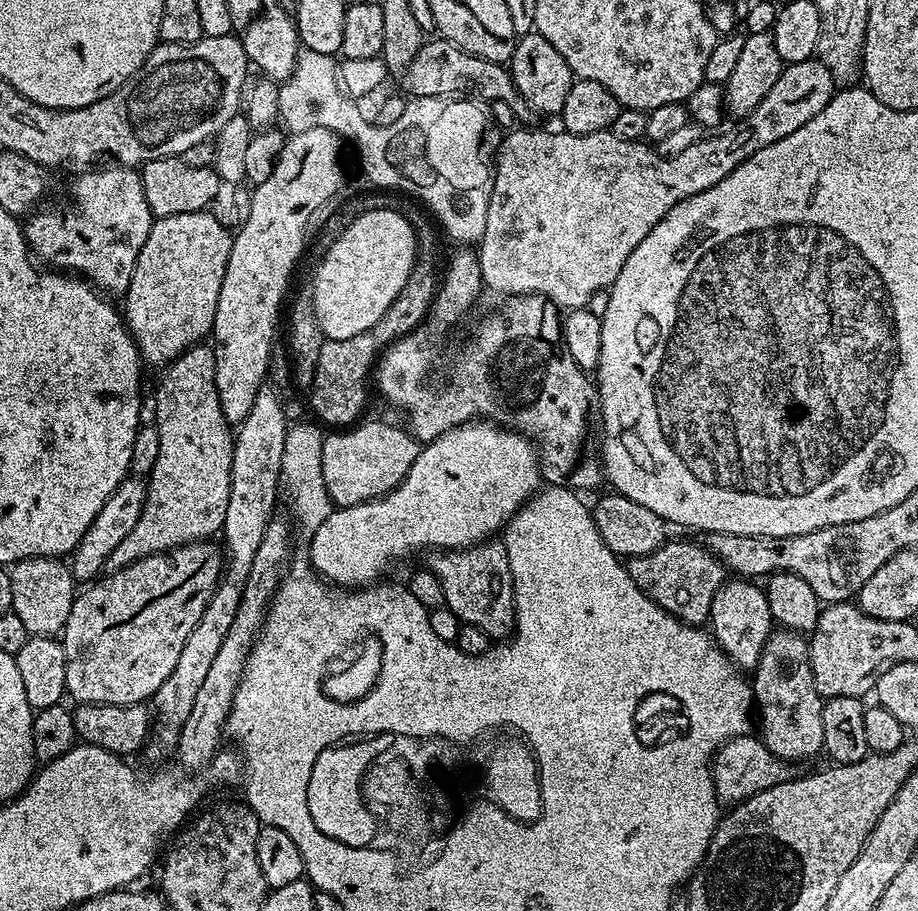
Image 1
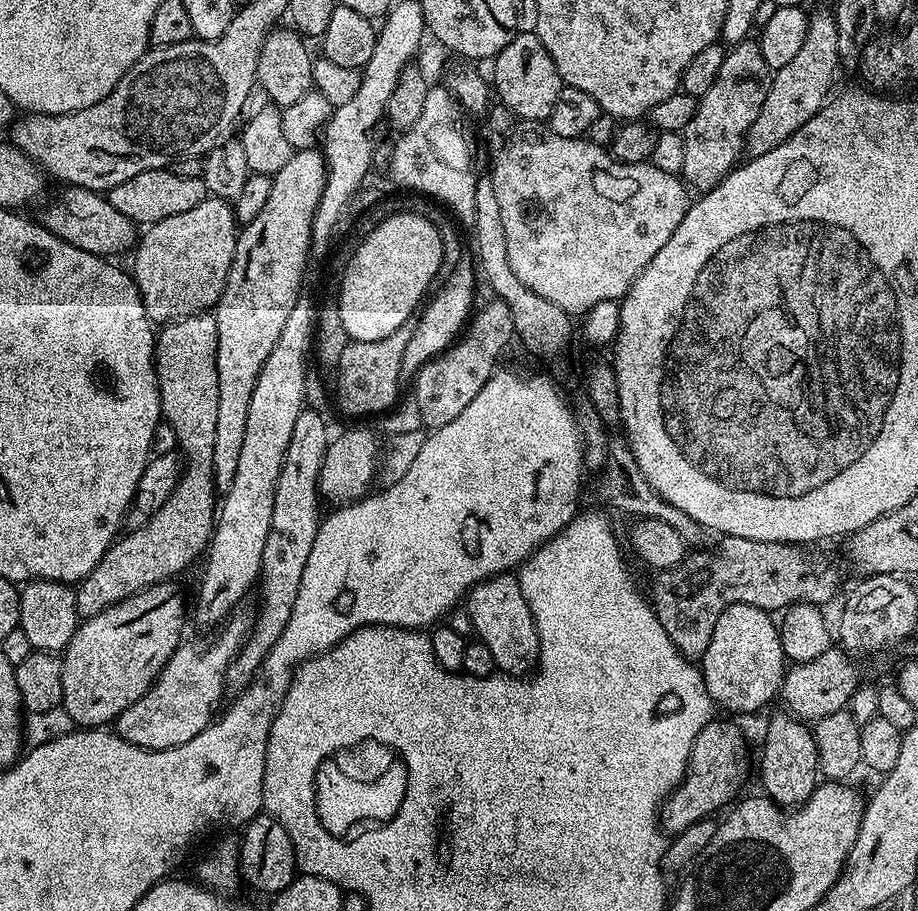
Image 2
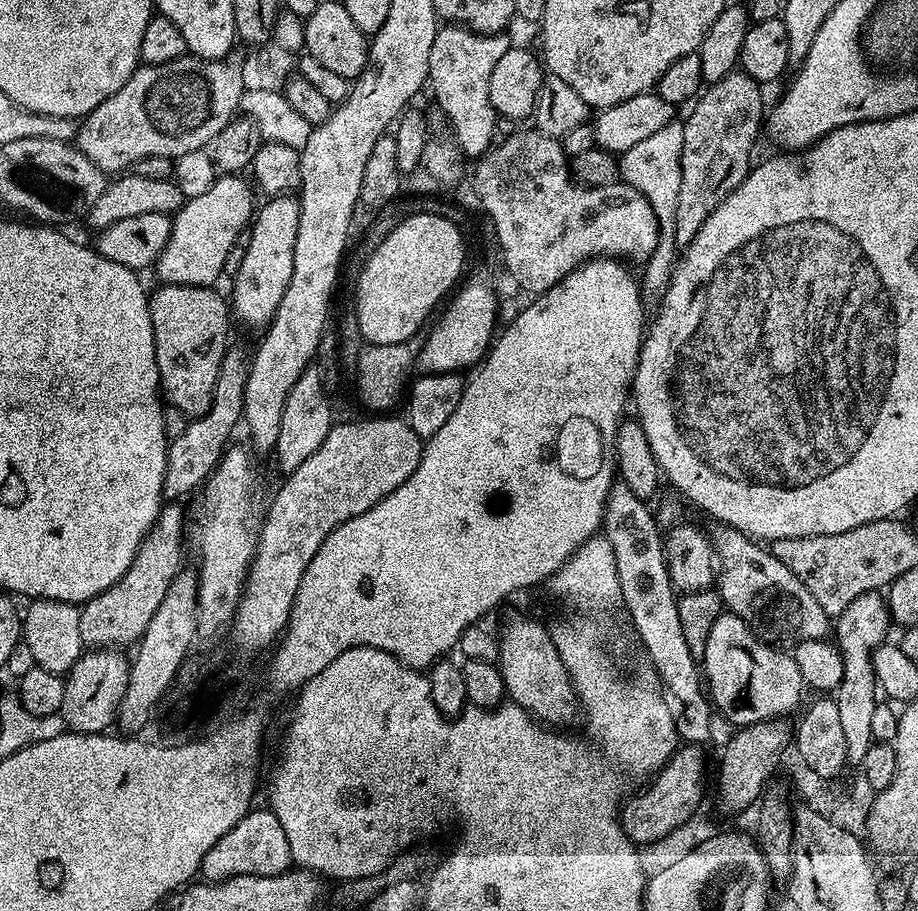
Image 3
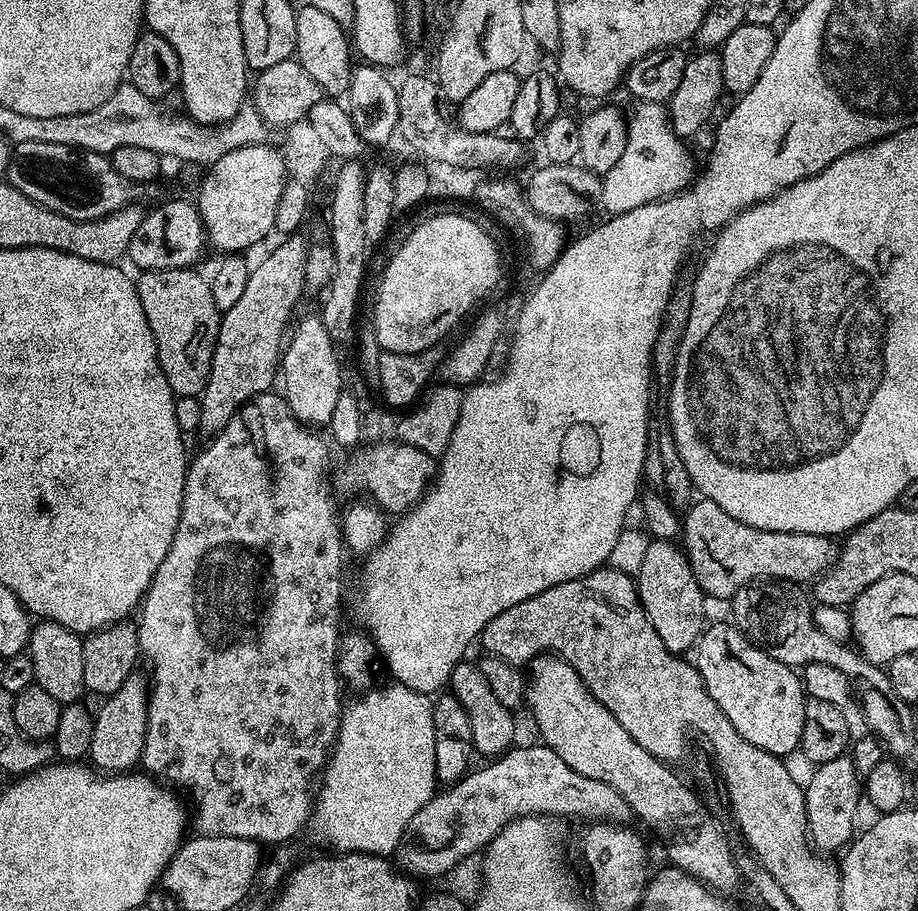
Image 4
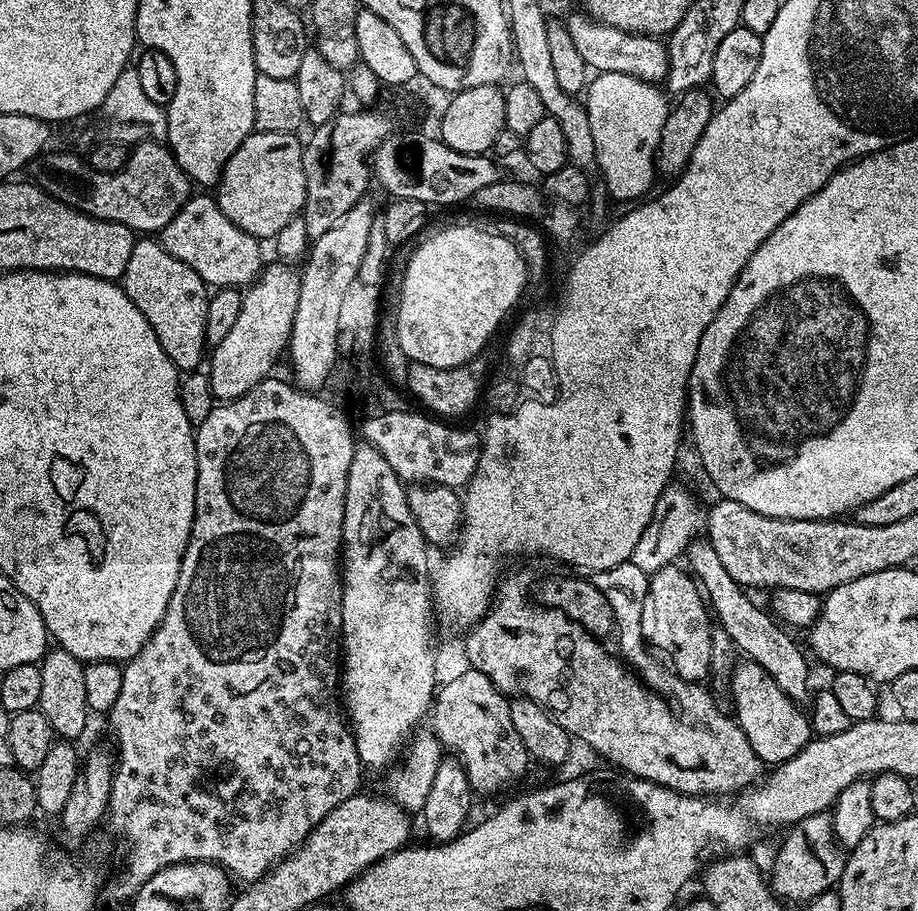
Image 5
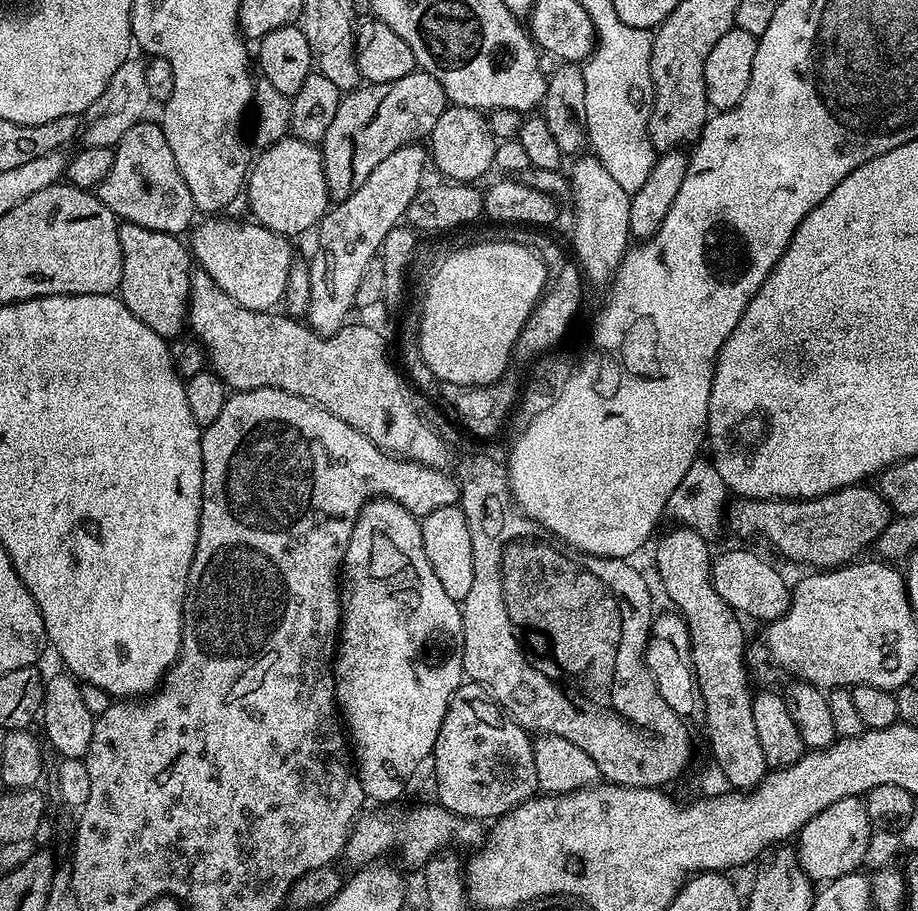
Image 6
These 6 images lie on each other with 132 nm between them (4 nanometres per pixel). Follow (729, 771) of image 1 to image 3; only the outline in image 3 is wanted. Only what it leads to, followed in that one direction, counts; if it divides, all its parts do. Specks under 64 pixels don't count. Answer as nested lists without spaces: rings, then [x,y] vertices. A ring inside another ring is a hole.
[[[695,744],[677,747],[668,763],[655,773],[652,785],[641,796],[625,799],[618,809],[618,819],[629,840],[637,846],[652,844],[671,832],[676,832],[704,800],[704,751]]]

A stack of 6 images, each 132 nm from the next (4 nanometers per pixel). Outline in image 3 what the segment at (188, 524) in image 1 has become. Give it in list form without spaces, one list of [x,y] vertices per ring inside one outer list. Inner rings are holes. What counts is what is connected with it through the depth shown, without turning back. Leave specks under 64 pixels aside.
[[[160,284],[157,292],[151,293],[148,301],[150,322],[154,330],[156,343],[156,365],[160,375],[160,390],[163,399],[169,404],[178,406],[182,414],[195,418],[206,414],[212,405],[214,390],[218,382],[218,370],[222,366],[222,358],[228,353],[228,316],[230,320],[230,304],[215,291],[215,287],[199,288],[185,284]],[[168,502],[161,507],[154,526],[146,534],[146,538],[138,546],[134,554],[134,562],[114,586],[102,590],[94,598],[79,605],[78,634],[82,634],[84,648],[88,650],[124,650],[135,645],[150,626],[150,618],[154,618],[154,610],[166,598],[166,590],[170,590],[170,582],[177,572],[181,571],[180,559],[186,548],[186,524],[184,528],[184,512],[181,505]]]

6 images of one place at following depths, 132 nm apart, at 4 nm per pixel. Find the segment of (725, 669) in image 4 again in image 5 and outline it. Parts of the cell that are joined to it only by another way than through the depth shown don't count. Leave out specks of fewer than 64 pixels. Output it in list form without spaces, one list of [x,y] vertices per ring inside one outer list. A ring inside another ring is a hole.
[[[744,658],[733,667],[730,673],[732,680],[732,708],[734,719],[746,734],[754,754],[758,754],[761,762],[768,766],[775,766],[794,758],[809,740],[813,739],[814,733],[807,715],[799,712],[797,701],[784,693],[782,686],[762,670],[754,661]]]

